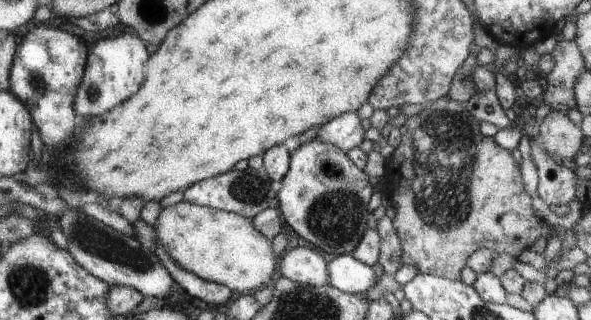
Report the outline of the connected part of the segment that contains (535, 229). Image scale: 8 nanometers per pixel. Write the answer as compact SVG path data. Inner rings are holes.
M446 96L427 102L420 113L408 117L399 128L400 144L389 157L406 160L396 168L388 168L392 180L392 194L388 197L398 212L393 227L401 242L403 264L416 265L419 273L461 280L462 269L474 251L492 249L498 255L506 253L517 259L536 240L548 236L548 225L536 214L533 198L524 188L519 164L493 137L480 133L480 123L459 102Z

